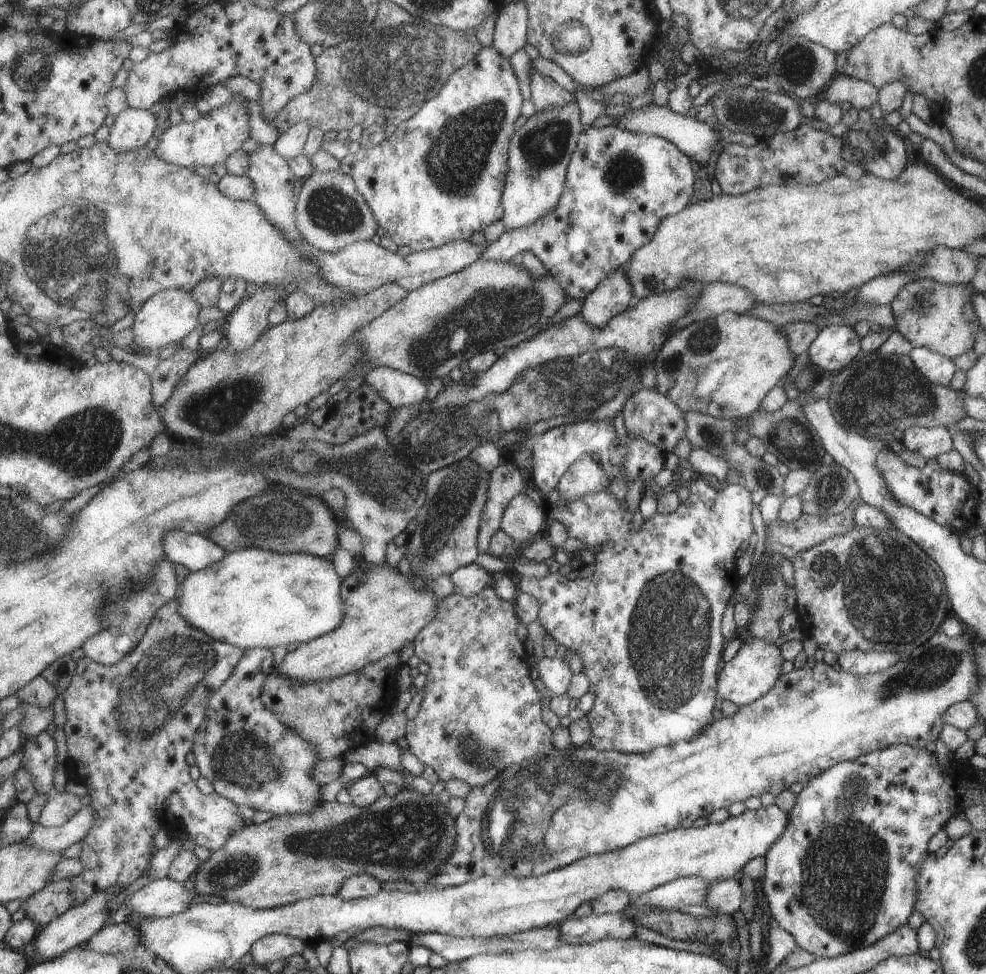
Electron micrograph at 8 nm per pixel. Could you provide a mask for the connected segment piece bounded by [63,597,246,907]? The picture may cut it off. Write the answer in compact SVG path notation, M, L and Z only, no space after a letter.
M178 597L162 606L157 611L156 617L149 625L137 648L125 658L122 658L121 662L116 665L107 666L87 656L79 659L75 676L64 692L67 718L63 722L63 730L67 736L67 775L70 779L83 784L87 788L92 804L96 808L95 824L81 842L82 852L79 857L85 863L85 870L71 879L74 894L73 907L88 901L88 898L91 898L94 894L100 893L101 890L105 890L109 886L115 886L115 884L131 889L131 882L139 879L139 876L143 876L143 872L148 869L149 860L151 860L151 848L155 844L155 834L161 828L168 834L171 830L185 828L185 832L189 834L194 844L205 846L211 852L225 846L229 838L245 828L245 819L239 816L239 806L236 802L230 801L229 798L225 798L217 792L210 795L201 792L197 781L191 778L191 768L190 764L187 764L187 754L193 751L197 731L208 717L209 699L216 693L216 690L219 690L232 677L233 671L236 670L240 660L245 656L246 649L213 639L204 630L199 630L197 627L190 625L189 621L182 617L179 607L180 600Z

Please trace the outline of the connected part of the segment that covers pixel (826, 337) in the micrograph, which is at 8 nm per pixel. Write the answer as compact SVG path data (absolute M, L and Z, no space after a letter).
M827 325L807 347L809 364L823 372L839 372L861 354L860 336L849 325Z

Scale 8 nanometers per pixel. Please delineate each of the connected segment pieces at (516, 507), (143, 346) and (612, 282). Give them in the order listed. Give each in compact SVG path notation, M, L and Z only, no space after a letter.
M517 493L508 502L500 520L500 529L521 545L521 540L533 538L543 526L543 512L525 493Z
M170 288L154 294L135 315L130 326L135 336L131 348L156 353L160 348L181 344L183 338L195 330L201 308L201 303L193 296L192 291Z
M621 268L609 273L582 300L580 316L592 327L601 328L618 312L625 310L633 298L632 288Z

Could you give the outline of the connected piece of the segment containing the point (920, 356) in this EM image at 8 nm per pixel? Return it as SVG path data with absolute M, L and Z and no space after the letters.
M912 347L907 355L914 362L917 372L925 376L929 382L949 387L949 380L956 370L952 359L925 347Z

